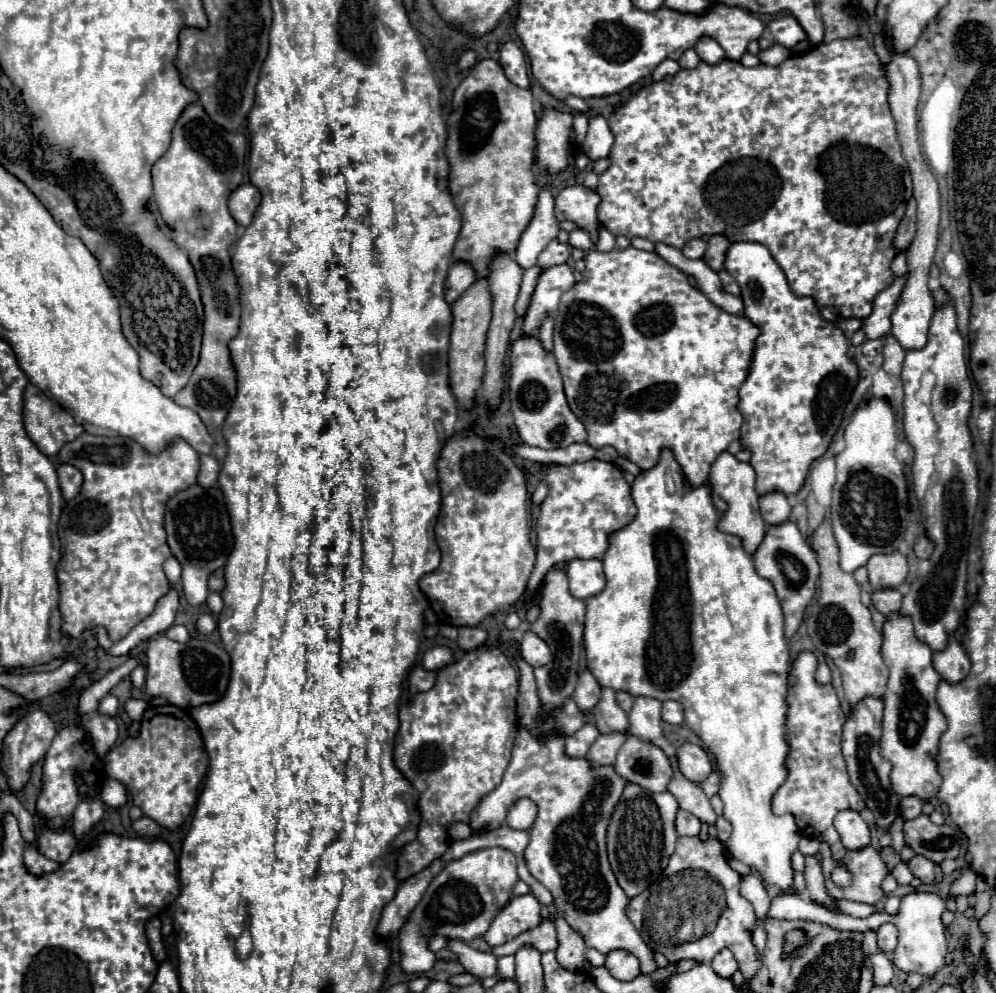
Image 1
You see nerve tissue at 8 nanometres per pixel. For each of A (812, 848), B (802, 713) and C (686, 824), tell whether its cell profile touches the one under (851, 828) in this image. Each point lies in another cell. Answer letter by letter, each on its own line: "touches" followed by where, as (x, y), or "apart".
A: apart
B: touches (837, 830)
C: apart

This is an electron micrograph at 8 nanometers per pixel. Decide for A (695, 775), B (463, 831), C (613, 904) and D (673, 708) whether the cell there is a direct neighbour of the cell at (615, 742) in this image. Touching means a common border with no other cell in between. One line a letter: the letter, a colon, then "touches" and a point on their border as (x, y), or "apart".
A: apart
B: apart
C: touches (598, 766)
D: apart

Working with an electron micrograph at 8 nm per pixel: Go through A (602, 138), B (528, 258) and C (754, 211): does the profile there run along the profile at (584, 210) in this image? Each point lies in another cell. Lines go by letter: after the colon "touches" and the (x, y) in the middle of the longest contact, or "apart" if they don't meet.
A: apart
B: touches (554, 207)
C: touches (598, 206)

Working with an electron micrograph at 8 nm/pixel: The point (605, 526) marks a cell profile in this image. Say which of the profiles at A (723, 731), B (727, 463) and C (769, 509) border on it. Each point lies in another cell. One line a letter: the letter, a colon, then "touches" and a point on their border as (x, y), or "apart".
A: touches (626, 524)
B: apart
C: apart

